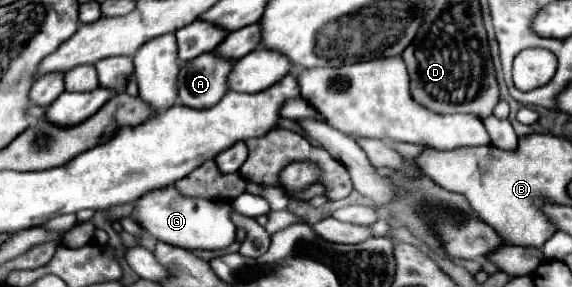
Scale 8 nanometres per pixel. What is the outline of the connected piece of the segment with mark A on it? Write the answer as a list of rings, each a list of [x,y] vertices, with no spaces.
[[[214,52],[196,56],[194,60],[182,62],[178,76],[178,102],[188,108],[210,108],[228,92],[228,74],[232,72],[234,60],[220,58]]]

